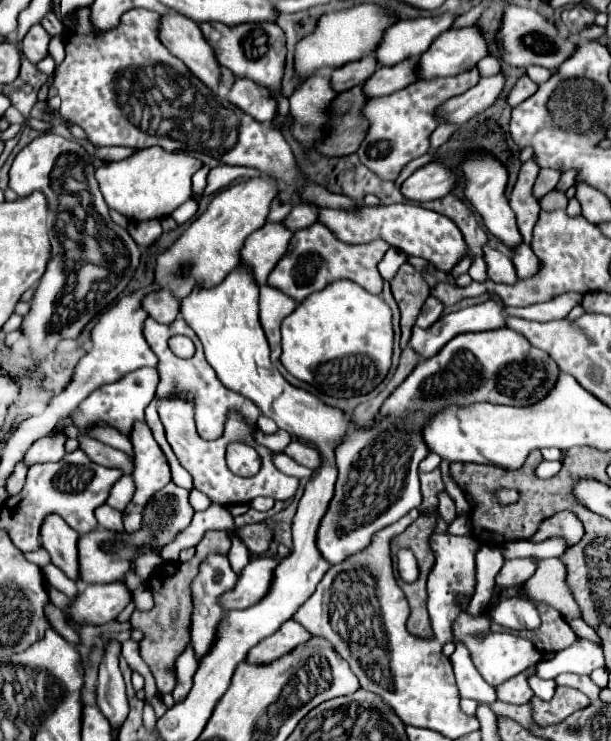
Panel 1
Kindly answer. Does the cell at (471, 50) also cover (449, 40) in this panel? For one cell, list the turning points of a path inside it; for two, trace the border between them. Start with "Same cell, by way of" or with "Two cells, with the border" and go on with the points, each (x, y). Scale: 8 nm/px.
Same cell, by way of (460, 45)

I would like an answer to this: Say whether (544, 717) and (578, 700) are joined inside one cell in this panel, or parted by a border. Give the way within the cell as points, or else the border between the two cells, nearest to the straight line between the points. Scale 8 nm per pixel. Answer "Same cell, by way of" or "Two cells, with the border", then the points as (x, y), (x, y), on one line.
Same cell, by way of (551, 719)

